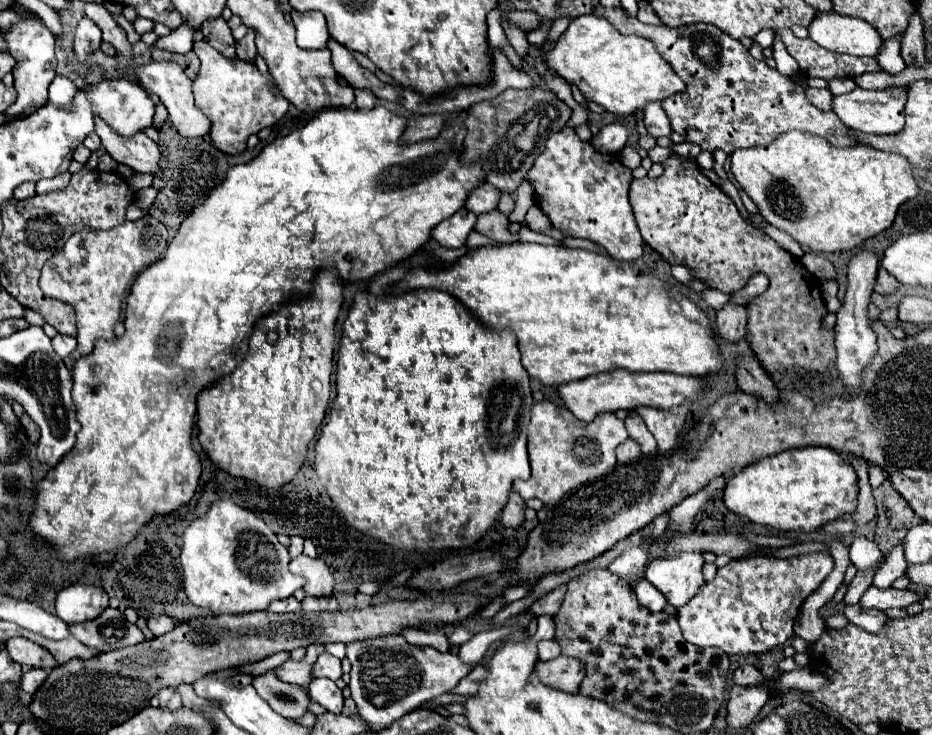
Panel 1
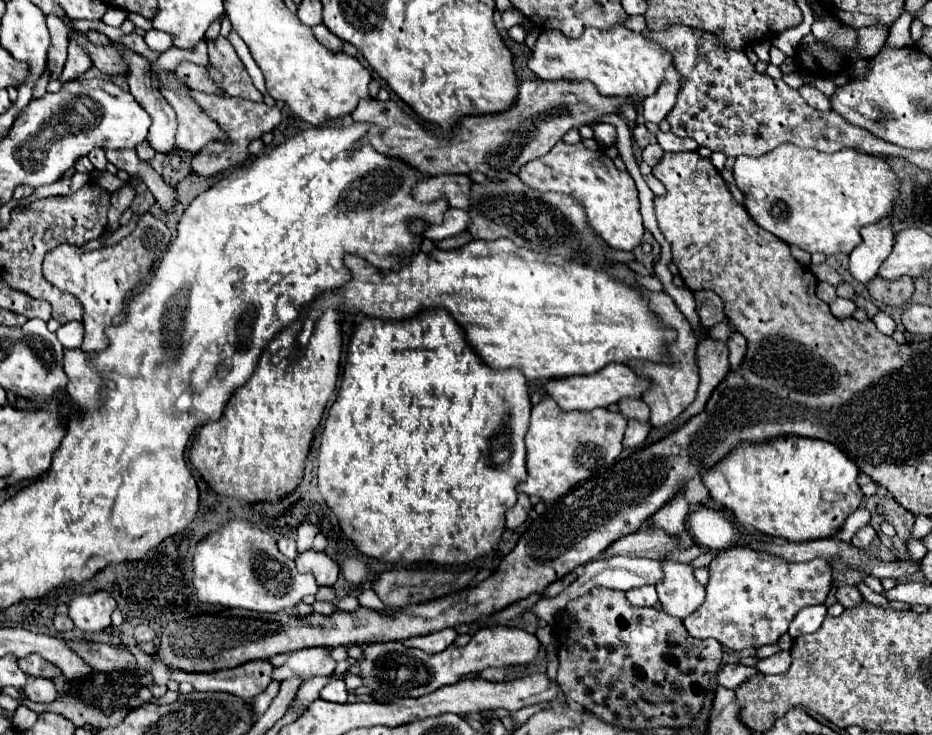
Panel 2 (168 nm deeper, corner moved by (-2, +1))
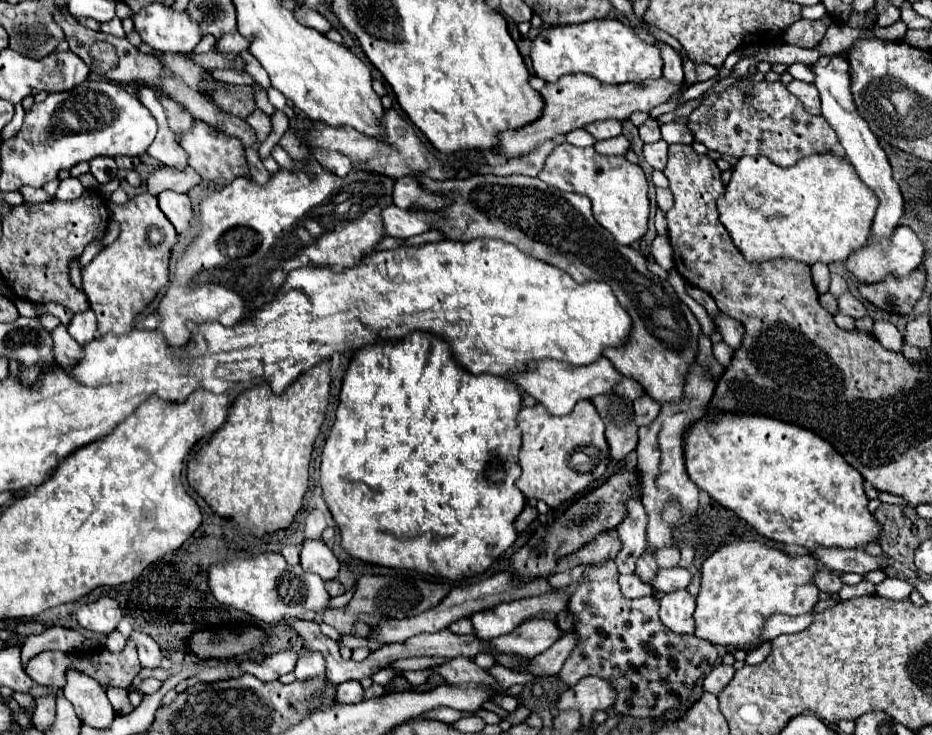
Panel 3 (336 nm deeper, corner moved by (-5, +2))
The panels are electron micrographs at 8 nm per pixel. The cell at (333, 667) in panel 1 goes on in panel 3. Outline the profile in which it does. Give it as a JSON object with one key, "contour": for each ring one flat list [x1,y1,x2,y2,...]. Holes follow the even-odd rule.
{"contour":[[286,650,286,652,278,652,274,656,268,656,262,662,244,662,244,666,240,666,240,668,248,674,254,674,262,682,270,682,270,680,278,680,282,674,292,672,296,660,298,660,298,652]]}

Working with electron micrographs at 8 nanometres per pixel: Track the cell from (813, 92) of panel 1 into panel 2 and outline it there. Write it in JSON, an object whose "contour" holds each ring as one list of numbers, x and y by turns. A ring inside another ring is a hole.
{"contour":[[803,85,803,87,799,87,799,93,801,93,801,97,803,97,813,109,819,109,819,111,831,111,829,99,827,99,819,89,815,89,813,85]]}

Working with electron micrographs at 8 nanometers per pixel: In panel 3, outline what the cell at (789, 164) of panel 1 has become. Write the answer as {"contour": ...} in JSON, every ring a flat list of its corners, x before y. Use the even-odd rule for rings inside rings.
{"contour":[[834,152,802,158,790,168,774,164,766,156,742,156,732,168,732,180,726,186,726,194,718,198,720,222,746,260,762,262,768,258,794,258,810,266,814,262,844,262,856,248,862,248,868,242,876,208,878,196,858,178,854,166]]}

